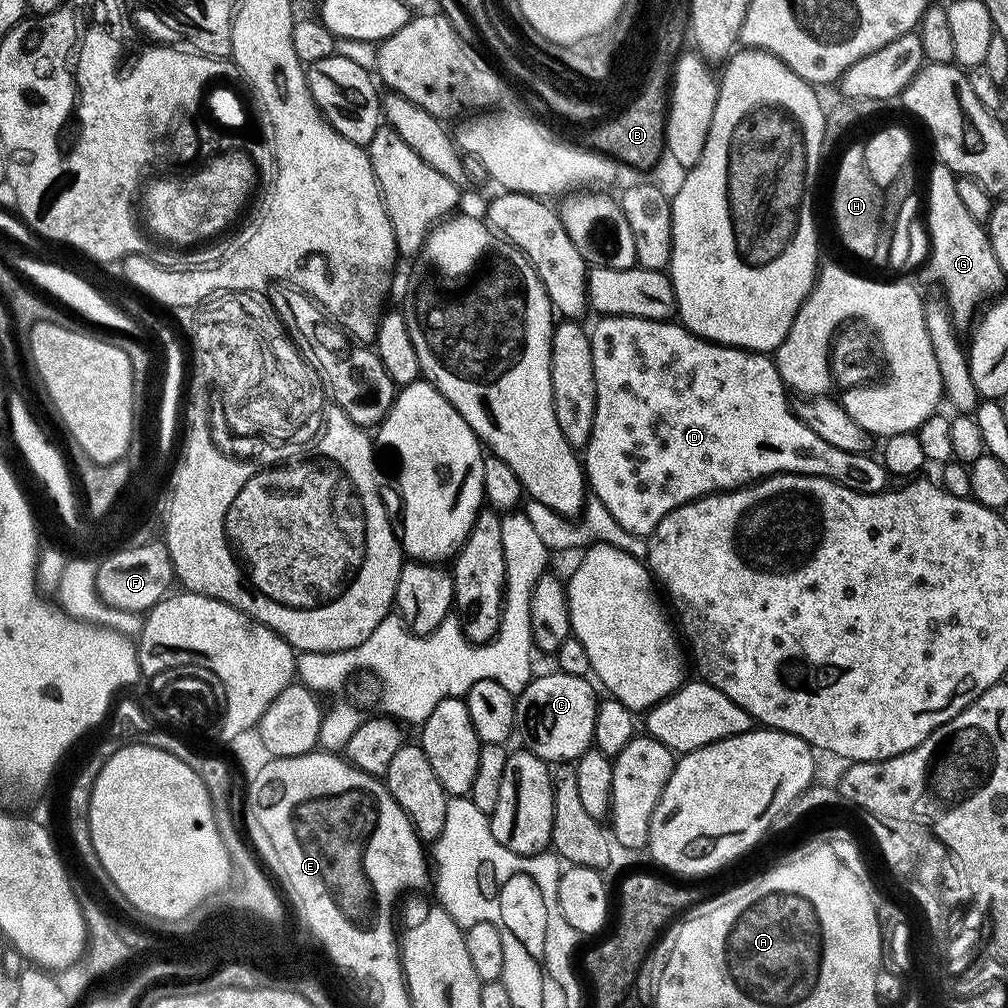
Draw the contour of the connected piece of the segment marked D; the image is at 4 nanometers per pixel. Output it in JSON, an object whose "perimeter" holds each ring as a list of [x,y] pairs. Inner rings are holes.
{"perimeter":[[[601,316],[595,321],[596,325],[591,325],[590,335],[592,337],[592,357],[594,358],[594,386],[596,387],[596,413],[594,414],[594,430],[592,436],[588,439],[588,443],[582,452],[582,463],[584,466],[584,474],[586,477],[587,487],[590,489],[591,495],[595,499],[602,502],[602,506],[606,506],[606,510],[610,510],[610,514],[614,518],[614,522],[618,522],[618,526],[622,526],[622,530],[626,530],[635,536],[643,536],[645,538],[651,536],[652,531],[658,526],[658,522],[662,522],[662,518],[666,518],[666,514],[670,514],[670,510],[678,510],[678,506],[689,504],[691,500],[701,500],[704,496],[710,496],[714,492],[731,492],[734,488],[742,488],[745,484],[751,484],[758,480],[763,480],[766,476],[775,476],[781,472],[798,472],[802,476],[825,476],[827,480],[838,482],[842,486],[846,486],[855,492],[862,494],[874,494],[875,492],[883,492],[889,487],[890,473],[879,459],[875,460],[872,454],[850,454],[846,450],[838,450],[838,446],[830,446],[830,442],[822,442],[822,438],[818,438],[818,434],[814,434],[814,430],[810,430],[810,426],[806,426],[799,418],[796,417],[793,405],[788,404],[789,393],[786,391],[784,379],[778,374],[776,369],[776,361],[771,355],[762,352],[747,352],[744,348],[731,348],[728,344],[715,344],[712,340],[703,340],[701,336],[695,336],[693,332],[689,332],[683,324],[679,322],[669,322],[667,320],[647,320],[646,318],[634,318],[633,316]]]}

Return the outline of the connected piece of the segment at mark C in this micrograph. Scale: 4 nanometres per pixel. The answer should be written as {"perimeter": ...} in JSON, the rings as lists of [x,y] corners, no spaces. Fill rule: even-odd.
{"perimeter":[[[551,670],[545,676],[533,675],[528,684],[516,696],[516,732],[524,739],[523,747],[538,758],[547,760],[549,765],[559,766],[575,762],[594,744],[594,718],[598,697],[592,689],[593,681],[583,676]]]}

